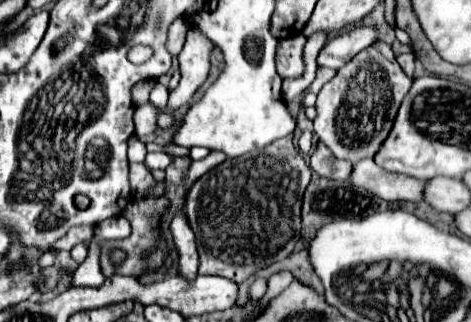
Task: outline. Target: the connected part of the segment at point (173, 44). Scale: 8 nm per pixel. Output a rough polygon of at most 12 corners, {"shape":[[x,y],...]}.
{"shape":[[185,17],[169,25],[165,47],[179,55],[191,21]]}

